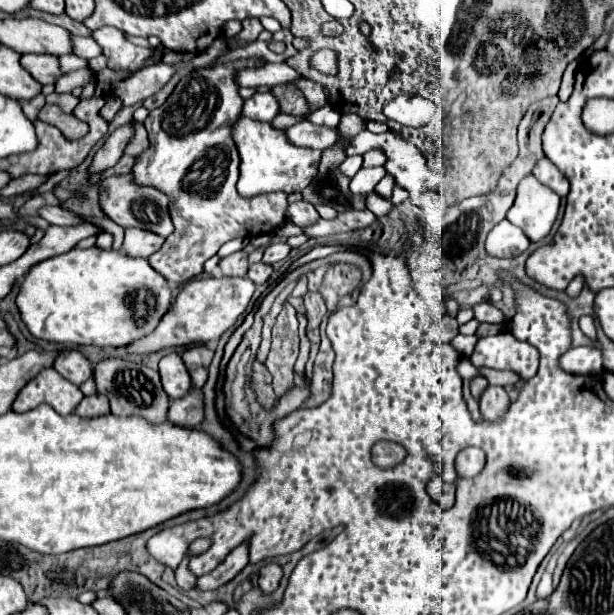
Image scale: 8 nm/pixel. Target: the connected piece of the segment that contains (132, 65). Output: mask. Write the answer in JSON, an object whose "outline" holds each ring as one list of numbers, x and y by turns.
{"outline":[[116,27,96,29,92,33,92,39,100,45,102,55,108,59,108,69,136,73,138,69,146,67,148,59,154,59,154,63,162,63,162,55,156,55,152,47,138,47,130,43,124,31]]}

